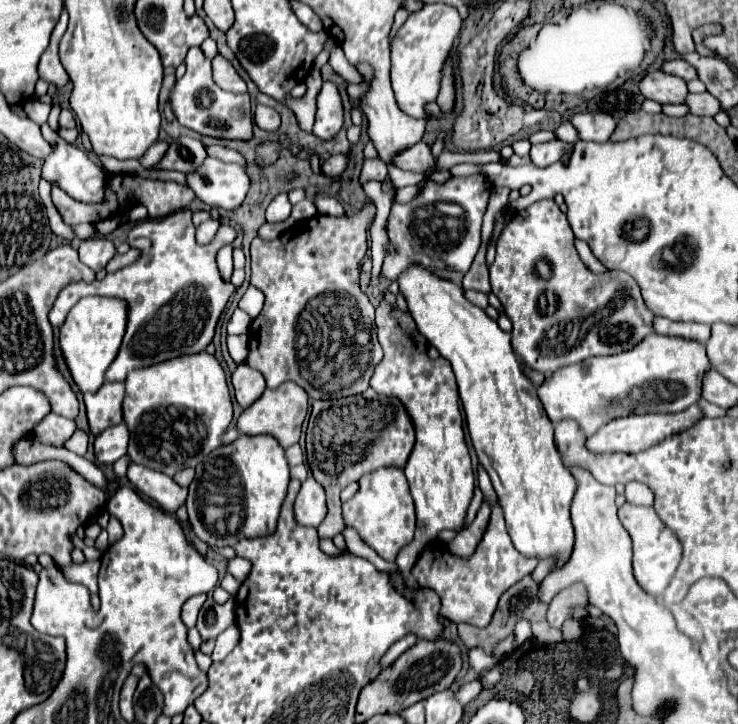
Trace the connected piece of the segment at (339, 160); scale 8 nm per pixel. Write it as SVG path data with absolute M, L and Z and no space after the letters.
M335 154L335 156L331 156L329 160L325 160L323 164L321 164L321 172L323 172L323 176L339 176L343 170L345 170L345 166L347 166L347 156L343 156L343 154Z

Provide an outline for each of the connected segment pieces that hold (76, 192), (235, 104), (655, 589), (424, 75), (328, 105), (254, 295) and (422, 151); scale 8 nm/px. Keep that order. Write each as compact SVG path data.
M43 124L43 136L45 136L45 140L55 142L55 152L49 154L43 164L43 178L49 182L57 182L71 198L75 198L79 202L89 202L89 204L105 202L105 176L101 172L101 168L87 156L87 152L83 152L77 146L67 144L47 124Z
M191 48L187 52L187 72L179 78L169 94L169 104L179 124L191 128L203 136L229 138L229 140L249 140L251 138L251 106L249 94L231 94L221 90L211 78L211 62L203 56L201 48Z
M625 502L619 510L619 520L625 526L625 530L629 532L631 540L633 540L633 574L635 580L639 582L639 586L649 592L651 596L659 596L667 584L673 578L673 572L677 570L679 562L681 562L681 542L679 538L663 524L663 520L657 516L657 512L653 508L645 508L645 506L633 506L629 502Z
M437 2L437 4L425 4L421 12L413 12L413 16L409 16L405 24L391 38L389 42L391 84L393 84L397 106L405 114L413 118L423 118L423 120L429 118L425 106L437 100L443 68L453 48L453 40L459 34L459 28L461 28L461 16L457 8Z
M323 82L323 88L317 96L317 116L313 134L319 138L333 138L343 126L343 106L339 90L333 82Z
M249 286L247 292L243 294L243 298L239 300L239 308L245 310L251 318L257 318L257 314L263 308L263 300L265 300L263 292L259 288L255 288L255 286Z
M417 142L411 148L405 148L405 152L399 152L393 158L393 164L401 170L413 170L413 172L425 172L433 168L435 158L431 154L431 148L425 142Z

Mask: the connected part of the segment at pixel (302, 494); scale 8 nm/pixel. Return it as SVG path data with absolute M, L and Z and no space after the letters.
M309 476L301 484L301 490L295 498L293 512L295 512L297 524L301 524L301 526L319 526L319 522L325 518L325 514L327 514L325 492L313 480L313 476Z

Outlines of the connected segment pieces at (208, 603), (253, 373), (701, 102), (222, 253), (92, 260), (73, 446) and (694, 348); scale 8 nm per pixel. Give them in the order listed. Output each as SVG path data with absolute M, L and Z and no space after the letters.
M207 596L203 608L199 610L199 618L197 618L195 626L197 626L203 642L207 642L207 640L215 640L215 636L219 636L227 626L231 626L233 620L235 620L233 604L219 606L213 602L211 596Z
M237 366L237 370L231 374L231 382L241 408L251 406L265 392L265 380L261 372L249 366Z
M689 94L685 98L685 104L689 106L689 112L695 116L715 116L721 110L721 104L709 94Z
M223 246L219 252L217 252L217 264L219 264L219 272L225 280L231 278L231 272L233 272L233 260L231 260L231 246Z
M91 238L79 244L79 260L89 268L93 268L95 272L105 268L105 264L113 258L113 254L115 246L107 238Z
M77 428L73 432L73 436L65 442L65 448L79 454L79 456L85 456L85 452L87 452L87 434L81 428Z
M649 334L627 352L581 360L551 372L537 386L537 394L553 424L571 418L577 420L585 436L593 436L609 420L621 416L681 412L695 404L699 400L699 374L709 370L709 366L703 344L677 336Z

